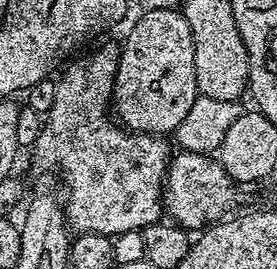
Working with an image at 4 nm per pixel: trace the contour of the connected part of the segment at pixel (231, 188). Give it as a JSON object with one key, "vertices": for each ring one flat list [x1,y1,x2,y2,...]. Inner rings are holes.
{"vertices":[[184,151,176,153,170,161,161,201,164,213,176,225,189,232,201,232,230,213,228,210,237,202,237,190,238,183,221,167,216,157,208,153]]}

